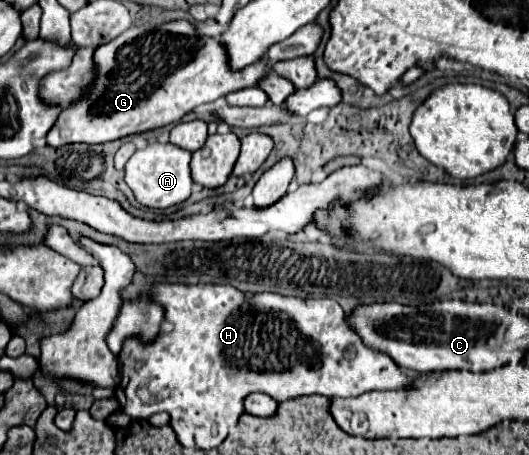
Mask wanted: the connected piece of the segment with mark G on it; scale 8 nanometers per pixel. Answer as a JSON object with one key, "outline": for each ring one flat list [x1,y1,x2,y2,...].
{"outline":[[172,21,162,25,162,41,148,41,154,39,152,31,146,33,146,45,136,41,140,37,140,29,132,27,124,31,120,37,112,39,110,43,102,45,96,49,96,65,98,65,98,77,92,87,92,93,78,103,70,105,66,111,60,113,56,119,54,127,46,135,46,143,54,149,70,145,70,143,86,143,86,145,98,145,98,143,108,143,116,141,128,135,136,133,146,133,154,131,158,127,166,127,172,123,178,123,186,113,190,113,194,107,202,103,212,103,218,97,224,97,226,93,240,91,246,87,254,87,262,75,266,75,266,67,260,61,258,71,252,73,254,69,234,73,226,65,226,51,218,45,216,39,212,37,200,37,192,25,186,21]]}

